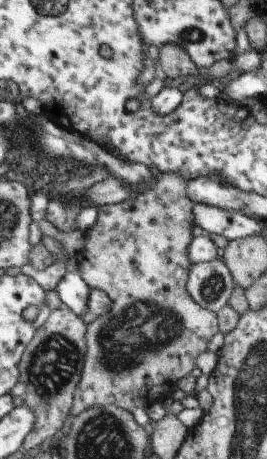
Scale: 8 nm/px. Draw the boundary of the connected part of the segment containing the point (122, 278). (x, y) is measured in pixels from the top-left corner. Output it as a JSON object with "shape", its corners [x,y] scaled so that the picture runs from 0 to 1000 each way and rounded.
{"shape":[[[622,375],[592,390],[584,405],[577,405],[569,414],[551,414],[524,427],[487,431],[487,436],[468,436],[453,442],[367,449],[371,471],[326,503],[322,536],[311,547],[292,551],[281,560],[296,571],[296,593],[330,617],[330,623],[345,630],[375,630],[404,638],[412,654],[419,654],[419,680],[404,680],[404,684],[390,684],[390,688],[371,688],[330,706],[330,776],[322,797],[315,800],[315,815],[307,828],[300,828],[300,841],[281,854],[281,882],[270,887],[266,898],[277,908],[352,885],[434,880],[449,885],[449,889],[468,889],[487,898],[502,898],[509,889],[543,889],[562,885],[573,876],[596,874],[614,878],[640,871],[652,852],[667,850],[667,832],[693,819],[712,817],[719,806],[745,797],[745,780],[779,765],[787,741],[794,741],[816,723],[828,723],[820,682],[749,667],[749,660],[734,658],[730,649],[719,649],[708,634],[704,608],[719,577],[708,560],[708,542],[727,523],[727,492],[734,488],[723,460],[727,442],[712,427],[704,427],[704,401],[712,401],[712,388],[704,388],[700,381],[667,379],[667,375]]]}

